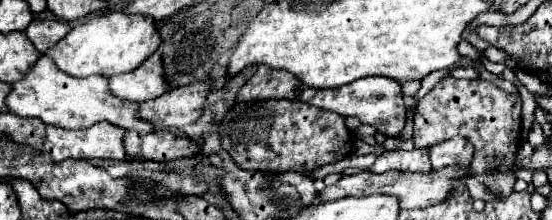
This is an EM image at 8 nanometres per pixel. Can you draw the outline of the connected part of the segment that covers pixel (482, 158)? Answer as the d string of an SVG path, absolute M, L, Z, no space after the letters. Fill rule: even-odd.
M445 77L441 83L435 85L435 89L431 89L417 107L415 119L413 119L413 143L415 149L429 149L433 145L439 145L451 137L463 135L465 139L469 139L473 143L474 153L470 164L471 175L479 181L479 183L487 187L489 193L497 195L497 197L507 197L513 193L513 185L517 181L515 173L511 171L511 165L515 163L517 151L515 147L521 145L521 99L519 95L507 95L503 93L499 87L495 87L489 81L483 81L481 78L476 79L455 79L455 77Z

